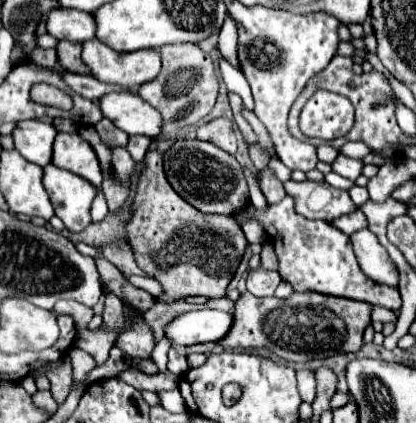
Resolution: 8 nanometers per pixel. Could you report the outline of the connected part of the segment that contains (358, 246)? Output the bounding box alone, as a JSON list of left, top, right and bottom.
[351,230,399,288]

